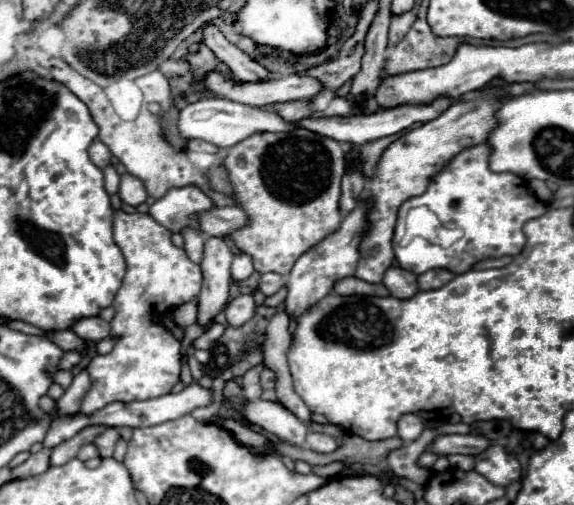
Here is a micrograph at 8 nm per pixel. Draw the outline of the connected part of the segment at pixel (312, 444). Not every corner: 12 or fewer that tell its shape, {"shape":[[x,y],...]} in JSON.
{"shape":[[307,433],[307,449],[331,453],[337,441],[325,433]]}

